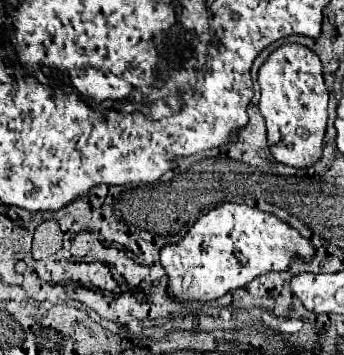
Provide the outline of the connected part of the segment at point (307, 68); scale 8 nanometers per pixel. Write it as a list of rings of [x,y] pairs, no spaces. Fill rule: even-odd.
[[[283,44],[271,52],[259,68],[259,110],[267,124],[267,144],[277,162],[295,168],[309,168],[321,158],[327,122],[327,86],[317,54],[299,44]],[[279,144],[291,148],[279,148]]]

